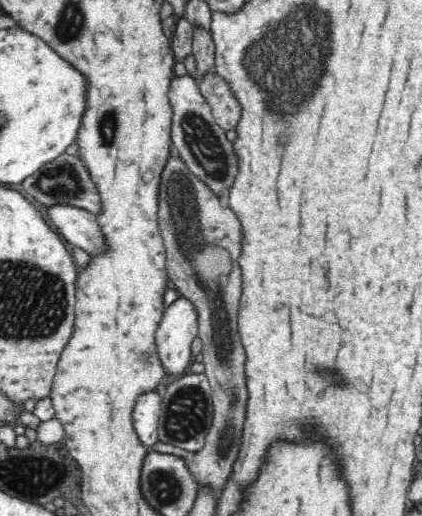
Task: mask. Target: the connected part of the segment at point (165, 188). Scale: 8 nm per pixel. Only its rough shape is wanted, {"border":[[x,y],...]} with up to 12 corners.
{"border":[[180,157],[158,183],[173,289],[195,308],[212,426],[187,465],[221,489],[248,391],[243,231]]}

